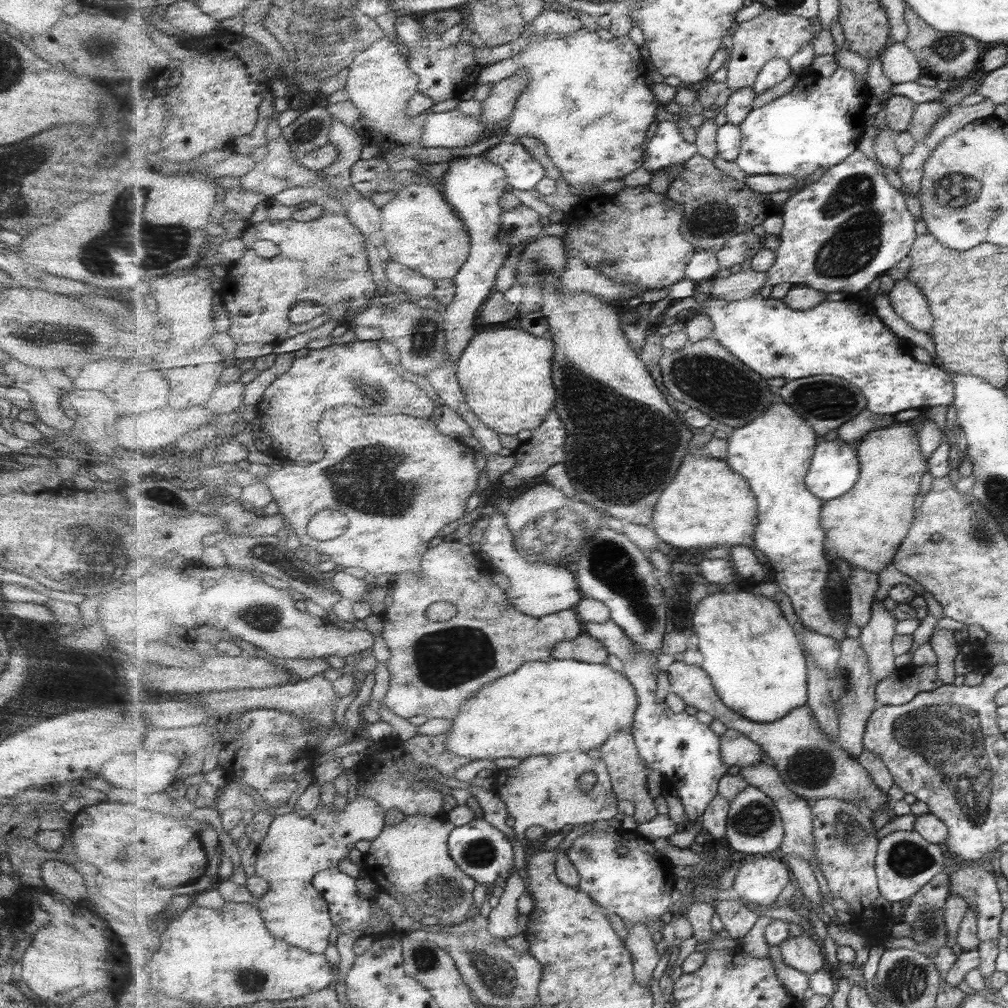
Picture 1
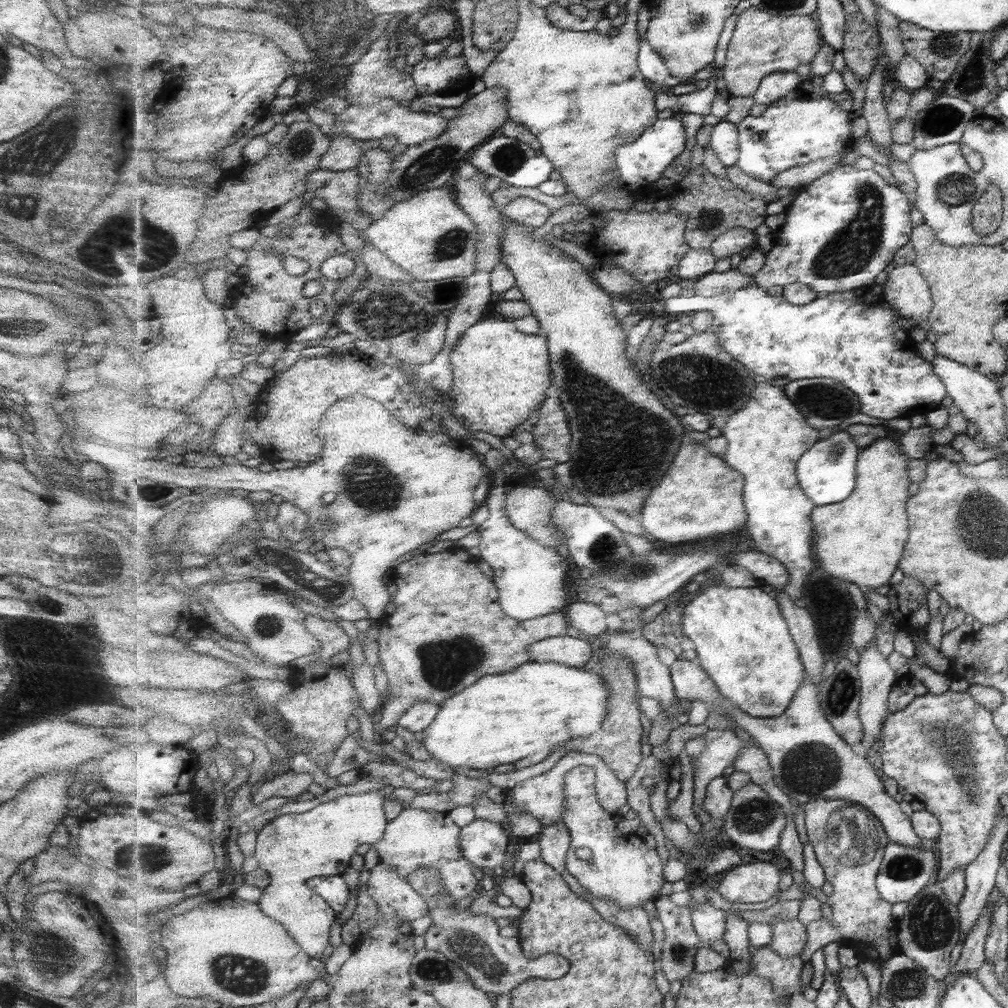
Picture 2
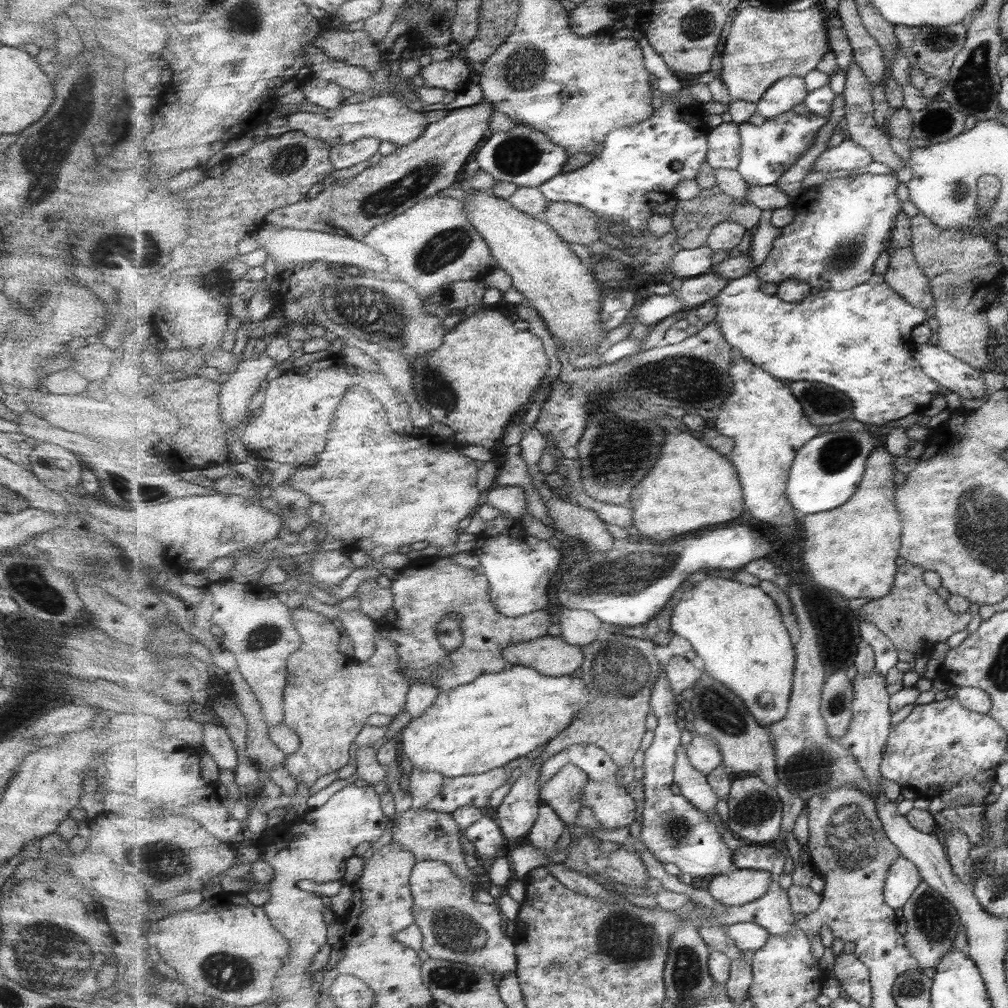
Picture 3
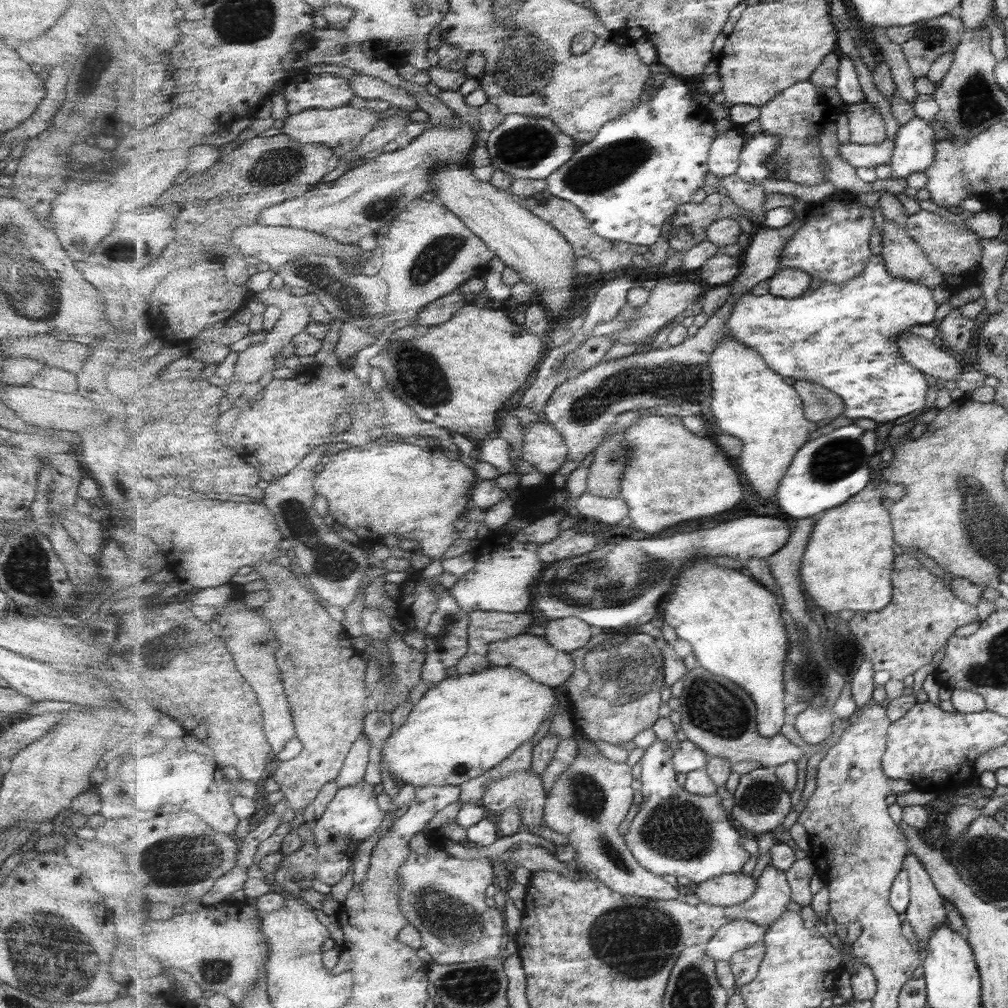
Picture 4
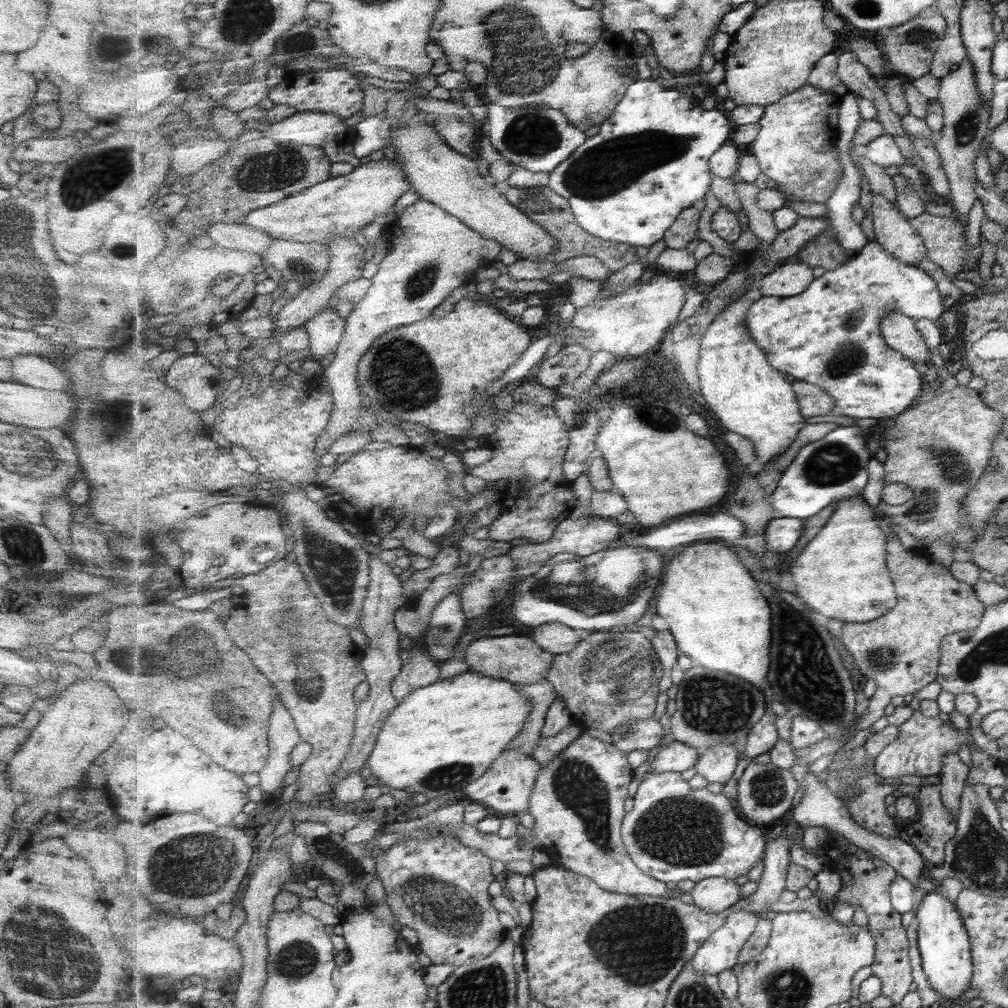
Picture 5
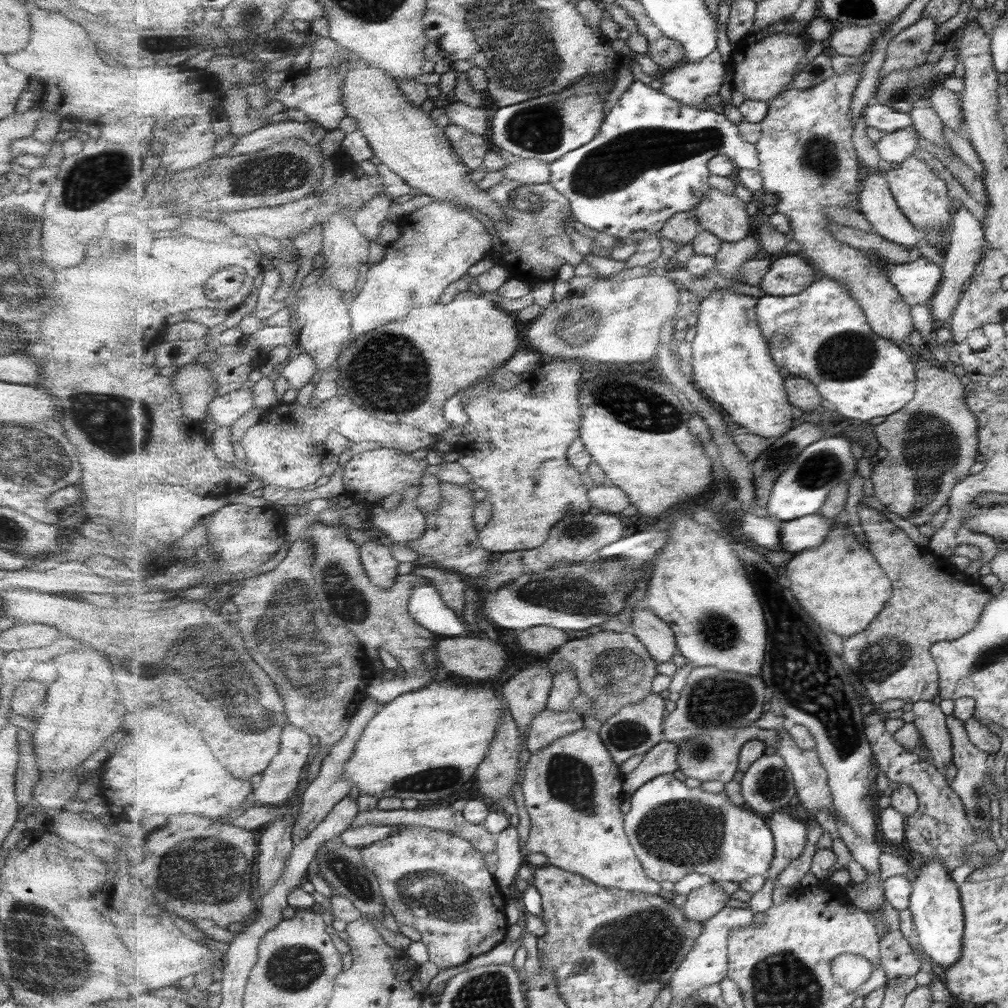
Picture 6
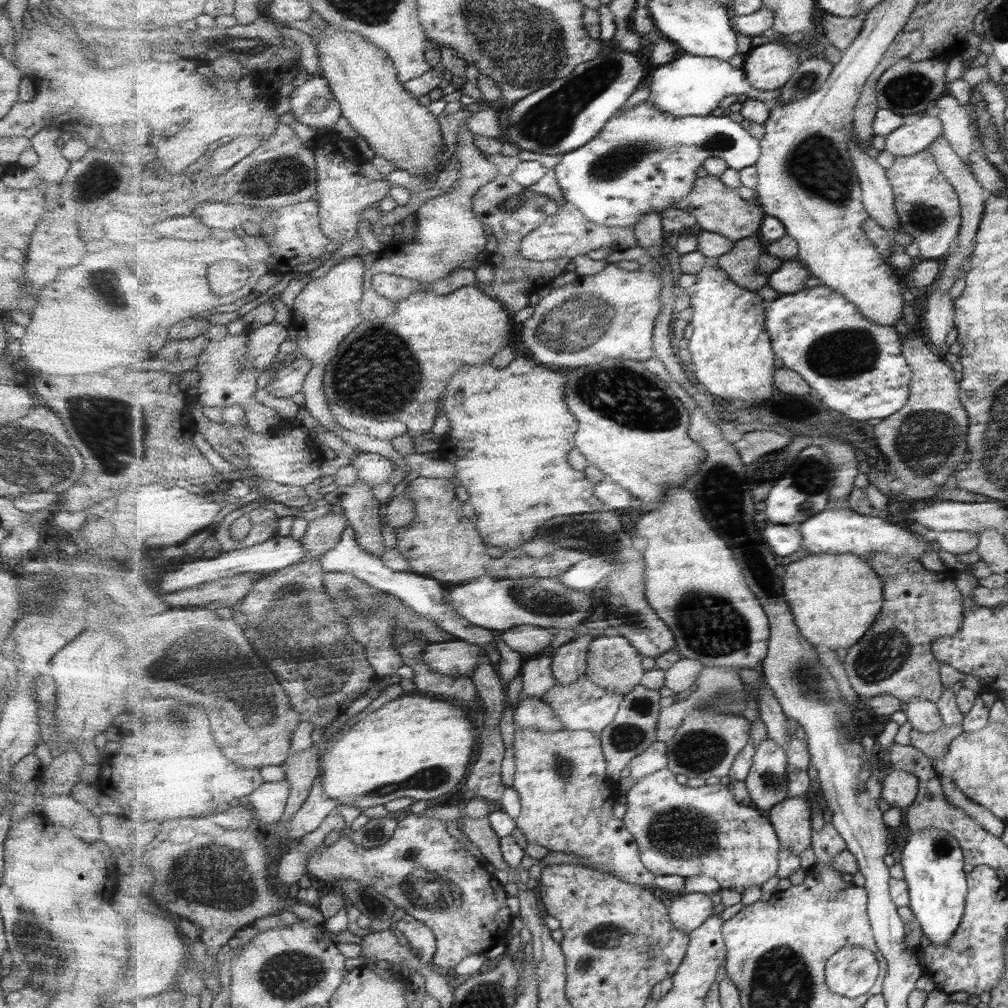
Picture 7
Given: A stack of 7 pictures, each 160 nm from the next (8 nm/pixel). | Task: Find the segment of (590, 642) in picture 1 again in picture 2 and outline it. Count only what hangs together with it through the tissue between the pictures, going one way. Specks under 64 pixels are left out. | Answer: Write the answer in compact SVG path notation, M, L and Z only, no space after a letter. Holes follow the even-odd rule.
M573 636L552 637L528 649L531 662L557 662L583 668L593 658L593 646L587 640Z

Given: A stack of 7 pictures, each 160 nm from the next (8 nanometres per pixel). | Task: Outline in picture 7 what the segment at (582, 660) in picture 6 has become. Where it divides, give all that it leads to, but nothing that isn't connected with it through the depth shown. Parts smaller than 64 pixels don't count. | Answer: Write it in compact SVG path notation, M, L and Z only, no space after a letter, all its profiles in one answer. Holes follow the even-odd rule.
M623 636L598 637L589 650L587 677L603 686L605 690L621 695L633 692L641 684L645 674L643 655L627 638Z

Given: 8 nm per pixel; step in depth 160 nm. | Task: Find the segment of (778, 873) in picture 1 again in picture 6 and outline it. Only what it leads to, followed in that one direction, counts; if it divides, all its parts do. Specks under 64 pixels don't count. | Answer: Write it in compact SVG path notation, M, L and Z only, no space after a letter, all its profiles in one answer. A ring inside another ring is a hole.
M713 882L688 894L681 908L685 918L703 923L720 914L721 910L727 907L729 898L731 896L719 884Z

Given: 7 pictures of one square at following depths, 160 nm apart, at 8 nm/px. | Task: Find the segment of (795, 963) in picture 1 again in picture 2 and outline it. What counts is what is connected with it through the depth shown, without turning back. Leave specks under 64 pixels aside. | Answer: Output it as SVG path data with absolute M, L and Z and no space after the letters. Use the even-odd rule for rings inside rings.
M777 919L777 921L769 923L773 925L774 932L772 943L769 946L783 958L793 958L794 956L800 956L800 954L802 957L808 943L808 927L806 924L798 919Z

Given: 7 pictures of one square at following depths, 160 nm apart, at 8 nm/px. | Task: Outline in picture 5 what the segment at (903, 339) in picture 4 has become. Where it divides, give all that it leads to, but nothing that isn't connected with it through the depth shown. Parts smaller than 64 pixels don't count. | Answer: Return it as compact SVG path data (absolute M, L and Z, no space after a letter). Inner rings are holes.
M898 310L888 312L882 321L882 333L888 345L897 352L900 352L905 358L915 362L932 360L932 351L929 348L928 342L924 339L924 335L917 328L916 320L905 313Z

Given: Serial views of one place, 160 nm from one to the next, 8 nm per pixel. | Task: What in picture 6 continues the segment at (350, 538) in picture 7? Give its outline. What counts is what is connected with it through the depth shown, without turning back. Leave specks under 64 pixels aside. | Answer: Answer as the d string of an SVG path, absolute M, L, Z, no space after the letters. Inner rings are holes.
M426 579L416 584L408 609L421 626L439 637L462 637L467 630L459 616L451 608L447 608L439 590Z

